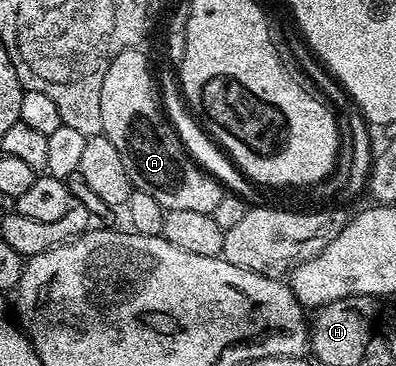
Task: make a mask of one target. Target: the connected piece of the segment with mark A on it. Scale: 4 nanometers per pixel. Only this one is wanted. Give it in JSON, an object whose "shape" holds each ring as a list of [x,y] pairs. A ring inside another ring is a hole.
{"shape":[[[138,47],[126,48],[113,58],[109,70],[105,70],[105,82],[101,82],[101,126],[102,135],[117,146],[117,154],[121,154],[121,163],[125,166],[125,174],[129,174],[132,189],[153,194],[157,202],[161,202],[164,210],[201,210],[212,212],[225,195],[225,189],[187,153],[181,137],[175,133],[173,125],[167,121],[163,108],[159,105],[159,92],[155,89],[155,80],[151,77],[151,64],[147,56],[139,52]]]}

